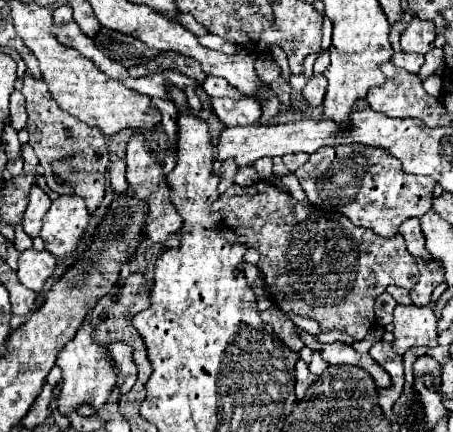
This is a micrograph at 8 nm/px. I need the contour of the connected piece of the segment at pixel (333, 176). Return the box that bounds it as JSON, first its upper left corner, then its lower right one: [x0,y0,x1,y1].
[295,145,433,239]

